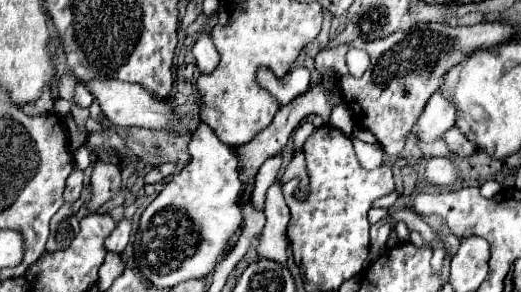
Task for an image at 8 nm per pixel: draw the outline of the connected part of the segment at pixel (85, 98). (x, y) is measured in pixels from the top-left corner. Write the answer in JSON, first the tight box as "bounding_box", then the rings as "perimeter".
{"bounding_box":[74,84,94,108],"perimeter":[[[78,84],[74,88],[74,102],[80,104],[80,106],[84,106],[84,108],[88,108],[94,102],[94,96],[90,94],[90,90],[84,84]]]}

